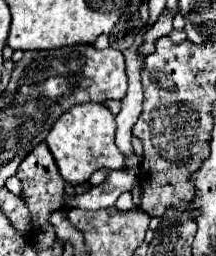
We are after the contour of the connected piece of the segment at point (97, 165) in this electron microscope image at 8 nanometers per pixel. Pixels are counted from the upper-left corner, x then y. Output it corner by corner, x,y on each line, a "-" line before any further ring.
83,103
71,107
67,113
55,121
47,139
45,139
61,177
71,183
79,185
85,183
97,169
123,169
125,157
119,153
115,145
115,117
113,113
101,103

